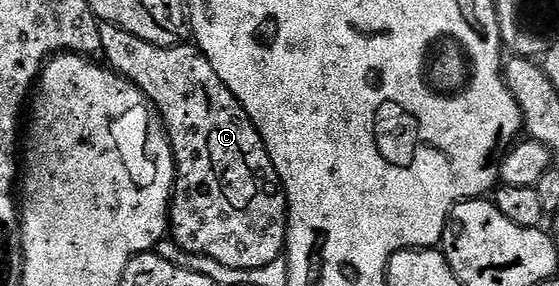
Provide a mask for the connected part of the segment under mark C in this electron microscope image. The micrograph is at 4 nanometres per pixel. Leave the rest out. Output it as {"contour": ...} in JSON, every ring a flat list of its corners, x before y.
{"contour":[[109,22,100,28,100,48,107,65,132,82,156,107,176,157,176,186,172,190,170,238,186,252,218,260,229,268,263,268,282,257,288,241,288,198,270,160,270,152,242,104,218,80,218,72,195,45,155,46]]}

